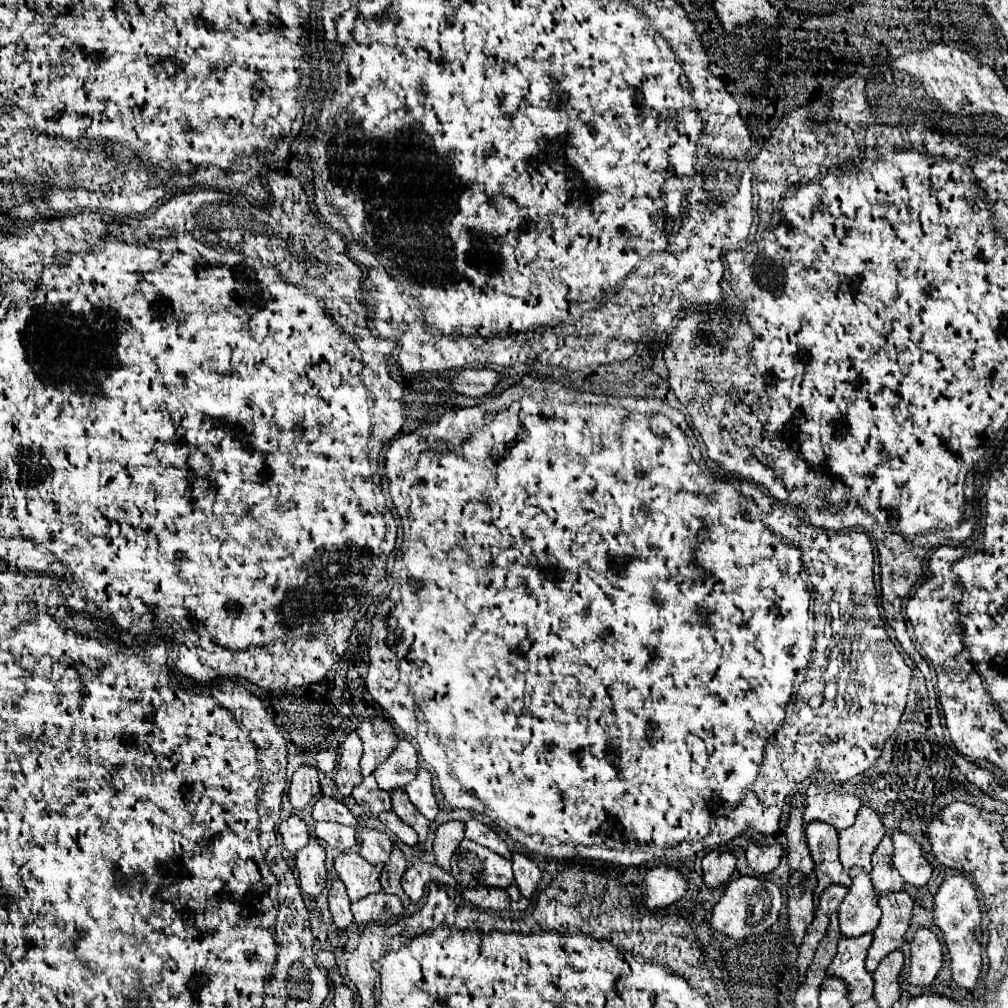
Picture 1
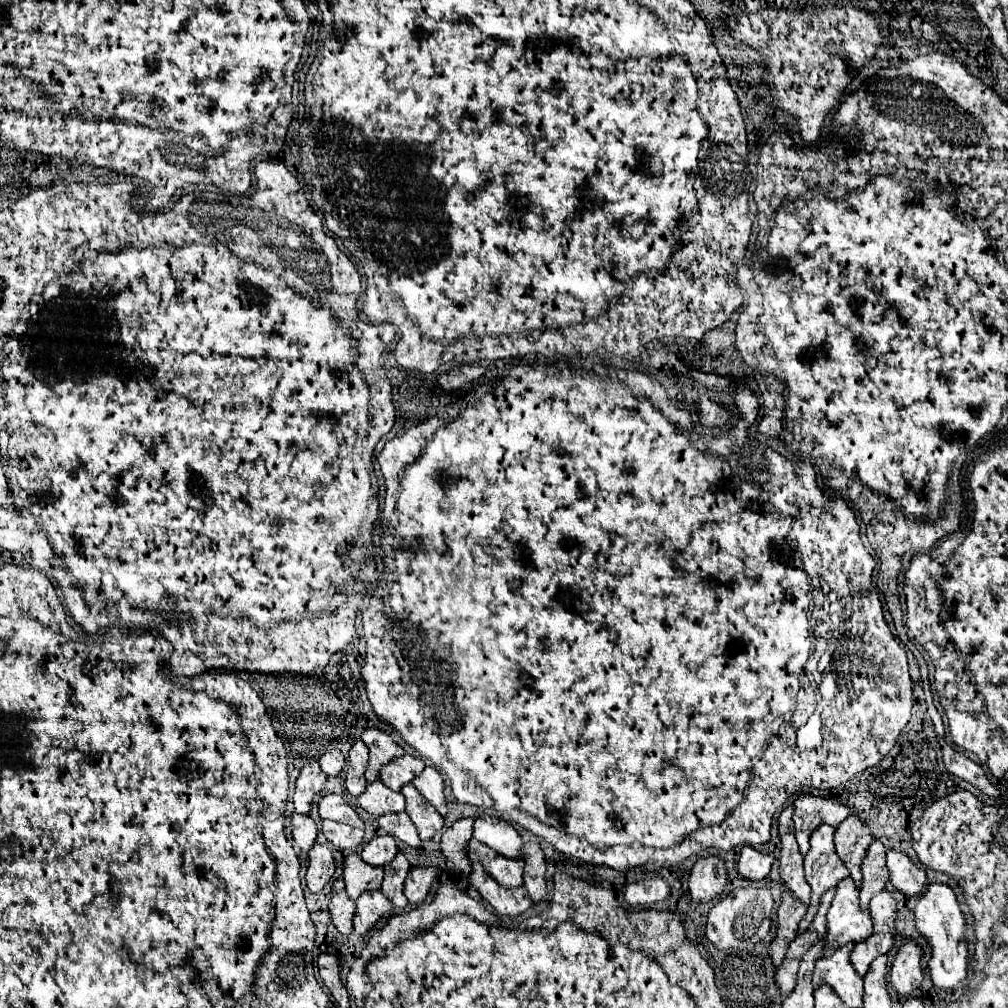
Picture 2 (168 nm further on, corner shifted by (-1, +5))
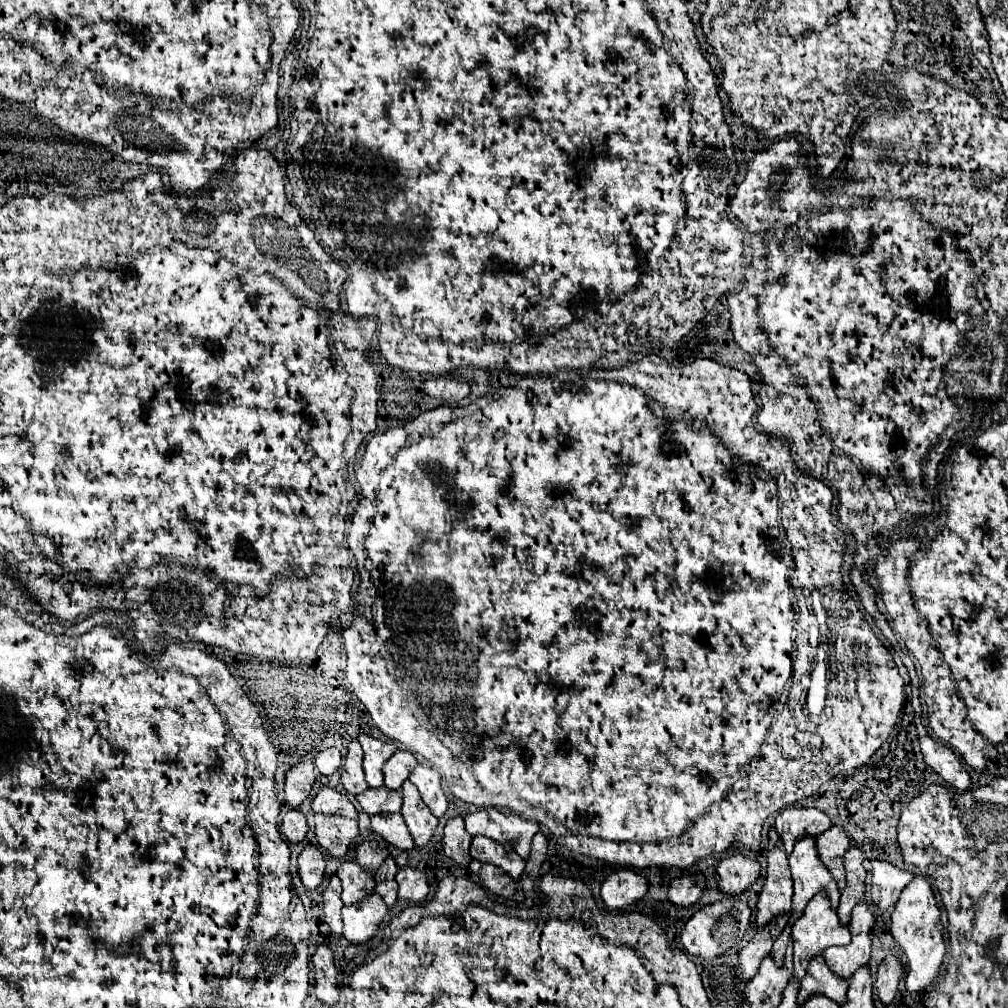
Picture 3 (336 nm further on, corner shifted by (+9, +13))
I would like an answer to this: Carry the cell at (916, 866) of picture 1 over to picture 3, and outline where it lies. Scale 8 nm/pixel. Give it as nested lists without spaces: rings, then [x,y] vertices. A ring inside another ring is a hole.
[[[875,859],[871,865],[871,901],[879,907],[879,911],[887,911],[897,903],[901,891],[911,883],[915,875],[897,869],[887,861]]]

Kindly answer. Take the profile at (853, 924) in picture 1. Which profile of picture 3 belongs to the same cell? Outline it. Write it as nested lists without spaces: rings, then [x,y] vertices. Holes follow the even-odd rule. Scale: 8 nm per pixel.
[[[823,893],[815,895],[815,897],[809,901],[805,913],[803,913],[803,915],[799,917],[799,921],[795,921],[795,925],[793,925],[793,951],[795,951],[795,953],[793,953],[793,955],[795,955],[795,971],[793,971],[793,977],[795,977],[797,981],[801,981],[801,979],[805,977],[805,973],[807,973],[809,961],[811,961],[815,955],[821,955],[821,953],[823,953],[827,947],[831,947],[831,945],[849,945],[849,941],[851,941],[849,927],[845,927],[845,925],[839,923],[837,911],[831,909],[829,899],[827,899]]]

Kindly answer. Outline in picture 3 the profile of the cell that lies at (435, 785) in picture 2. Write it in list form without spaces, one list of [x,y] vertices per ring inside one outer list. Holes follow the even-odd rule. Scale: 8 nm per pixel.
[[[417,765],[417,769],[411,773],[409,781],[417,785],[417,789],[421,793],[421,799],[431,809],[431,813],[441,819],[445,815],[445,811],[447,811],[447,797],[443,793],[439,773],[435,769],[431,769],[431,767]]]

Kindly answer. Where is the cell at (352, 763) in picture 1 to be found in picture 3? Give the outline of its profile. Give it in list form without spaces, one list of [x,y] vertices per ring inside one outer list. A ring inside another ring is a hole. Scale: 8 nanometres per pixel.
[[[353,739],[349,745],[349,751],[347,751],[343,773],[341,773],[341,783],[347,789],[347,793],[351,793],[351,795],[359,795],[369,789],[361,763],[363,763],[363,749],[361,749],[359,741]]]

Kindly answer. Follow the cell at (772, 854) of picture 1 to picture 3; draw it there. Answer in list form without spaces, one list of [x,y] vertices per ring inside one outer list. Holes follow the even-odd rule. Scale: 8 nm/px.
[[[741,853],[731,855],[717,865],[719,891],[729,895],[739,895],[759,879],[759,873],[761,873],[761,867],[757,861],[751,861]]]

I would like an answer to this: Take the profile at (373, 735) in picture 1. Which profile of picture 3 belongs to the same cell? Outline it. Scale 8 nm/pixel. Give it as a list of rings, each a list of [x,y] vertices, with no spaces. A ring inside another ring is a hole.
[[[359,735],[357,739],[359,739],[359,743],[365,751],[363,769],[365,769],[365,775],[367,775],[367,783],[371,787],[381,787],[383,785],[383,765],[397,751],[397,745],[373,739],[369,735]]]

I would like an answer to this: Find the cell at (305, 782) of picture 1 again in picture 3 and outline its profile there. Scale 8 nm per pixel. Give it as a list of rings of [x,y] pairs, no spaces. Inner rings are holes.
[[[301,763],[289,769],[285,775],[285,801],[291,807],[299,807],[309,797],[313,783],[315,783],[313,763]]]

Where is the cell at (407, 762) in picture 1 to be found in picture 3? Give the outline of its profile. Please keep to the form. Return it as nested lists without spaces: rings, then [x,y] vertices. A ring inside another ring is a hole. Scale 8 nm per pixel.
[[[395,751],[395,755],[385,763],[385,787],[391,791],[401,791],[401,785],[409,779],[411,771],[417,767],[417,759],[409,751]]]

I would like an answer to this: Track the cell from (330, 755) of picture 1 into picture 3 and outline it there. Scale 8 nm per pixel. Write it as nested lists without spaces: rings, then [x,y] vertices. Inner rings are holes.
[[[325,749],[315,757],[315,767],[321,775],[333,775],[341,767],[341,753],[337,749]]]

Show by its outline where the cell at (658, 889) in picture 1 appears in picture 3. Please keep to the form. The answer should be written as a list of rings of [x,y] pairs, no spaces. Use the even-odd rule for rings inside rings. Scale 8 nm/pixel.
[[[619,869],[601,883],[601,899],[609,909],[621,909],[647,893],[647,879],[631,869]]]

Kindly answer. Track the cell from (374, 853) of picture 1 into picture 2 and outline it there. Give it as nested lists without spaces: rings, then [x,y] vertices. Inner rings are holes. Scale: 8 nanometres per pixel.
[[[383,835],[383,837],[373,837],[369,843],[363,845],[361,857],[363,857],[363,861],[367,861],[369,865],[383,867],[385,863],[393,861],[395,853],[397,853],[397,843],[395,843],[395,839],[389,837],[389,835]]]

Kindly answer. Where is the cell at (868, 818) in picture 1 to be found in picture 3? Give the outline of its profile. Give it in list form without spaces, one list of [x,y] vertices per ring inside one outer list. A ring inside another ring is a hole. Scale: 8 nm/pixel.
[[[831,827],[827,833],[821,833],[815,837],[817,853],[823,865],[831,871],[833,879],[837,881],[839,891],[845,889],[845,865],[843,865],[843,853],[849,849],[849,837],[841,827]]]

